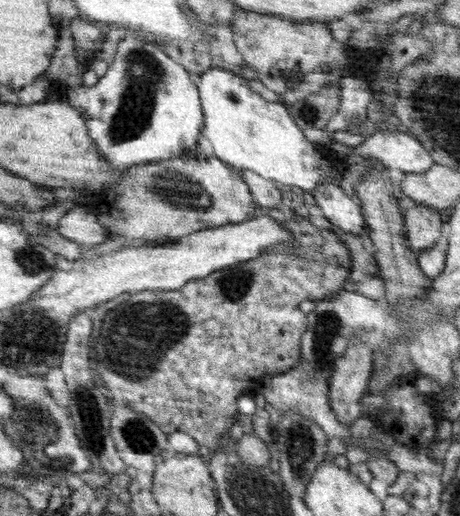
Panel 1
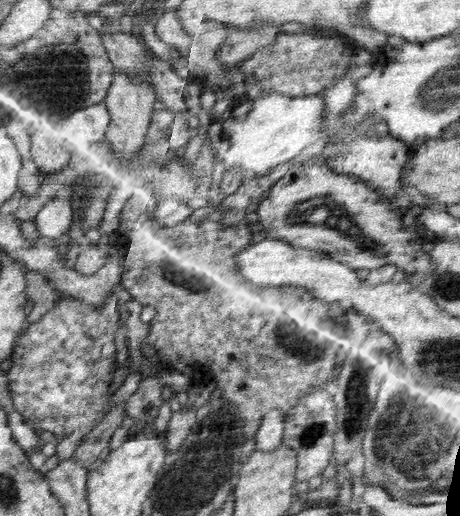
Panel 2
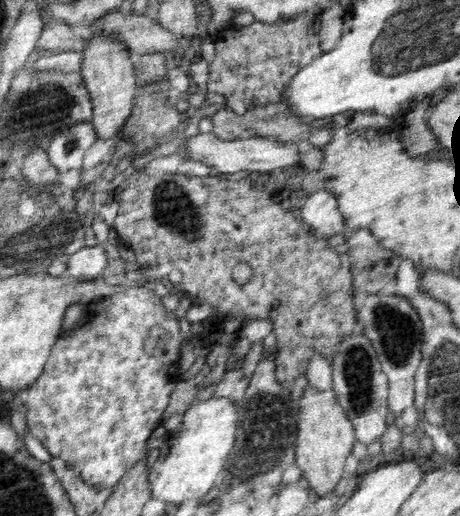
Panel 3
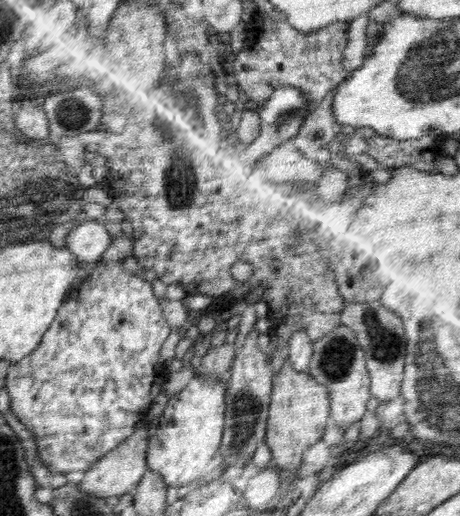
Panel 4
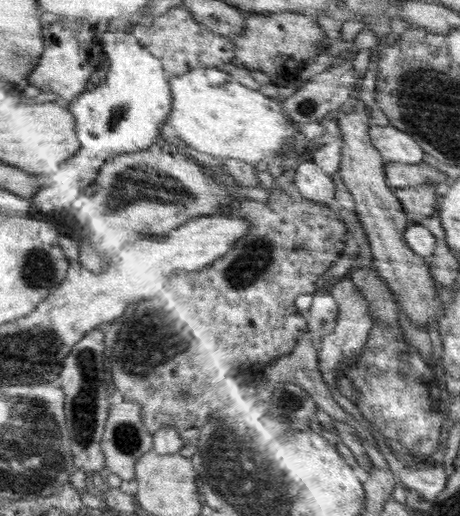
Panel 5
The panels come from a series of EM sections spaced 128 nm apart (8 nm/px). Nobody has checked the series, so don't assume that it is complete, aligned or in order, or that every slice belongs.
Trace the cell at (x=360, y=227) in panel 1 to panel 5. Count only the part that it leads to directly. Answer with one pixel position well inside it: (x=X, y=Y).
(x=313, y=183)

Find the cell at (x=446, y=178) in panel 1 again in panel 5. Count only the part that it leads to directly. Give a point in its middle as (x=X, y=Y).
(x=402, y=175)

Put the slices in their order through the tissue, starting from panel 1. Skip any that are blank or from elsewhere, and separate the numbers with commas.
1, 5, 2, 3, 4

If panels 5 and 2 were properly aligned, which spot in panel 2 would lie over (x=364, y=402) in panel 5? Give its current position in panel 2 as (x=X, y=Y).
(x=86, y=382)

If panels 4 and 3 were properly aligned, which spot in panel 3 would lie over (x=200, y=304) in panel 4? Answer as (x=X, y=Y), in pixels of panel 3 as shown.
(x=219, y=310)

